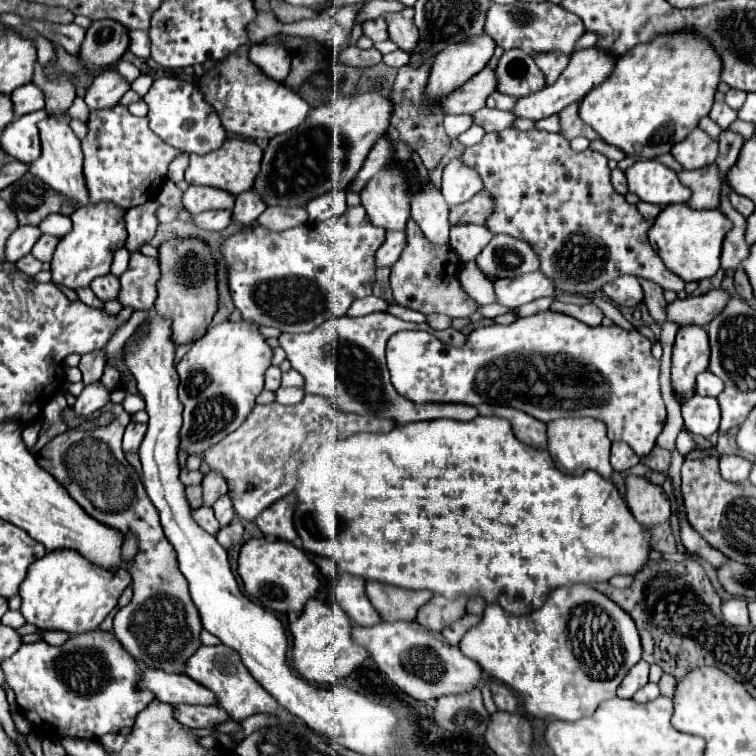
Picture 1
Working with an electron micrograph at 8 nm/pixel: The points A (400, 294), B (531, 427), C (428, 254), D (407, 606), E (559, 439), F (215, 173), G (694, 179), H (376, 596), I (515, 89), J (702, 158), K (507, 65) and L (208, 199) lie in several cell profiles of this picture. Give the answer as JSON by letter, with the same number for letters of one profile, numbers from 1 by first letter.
{"A":1,"B":2,"C":1,"D":3,"E":4,"F":5,"G":6,"H":3,"I":7,"J":8,"K":7,"L":9}

